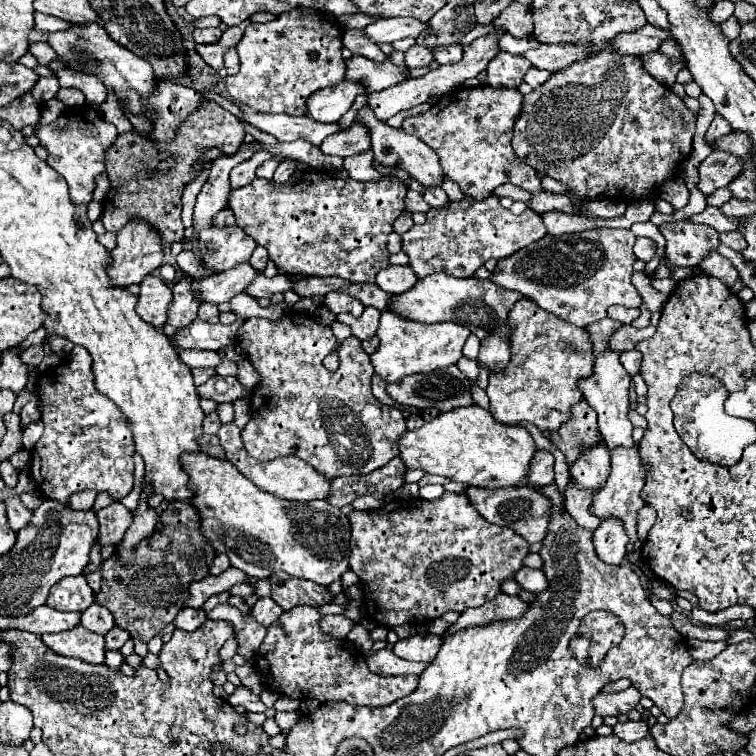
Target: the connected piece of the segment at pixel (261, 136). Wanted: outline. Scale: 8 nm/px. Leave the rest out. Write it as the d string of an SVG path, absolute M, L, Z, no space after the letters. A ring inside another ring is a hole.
M242 122L242 124L244 125L246 132L251 134L256 141L267 145L274 145L278 142L278 140L276 140L276 138L274 138L272 135L266 134L266 132L262 132L257 128L250 126L250 124L247 122Z

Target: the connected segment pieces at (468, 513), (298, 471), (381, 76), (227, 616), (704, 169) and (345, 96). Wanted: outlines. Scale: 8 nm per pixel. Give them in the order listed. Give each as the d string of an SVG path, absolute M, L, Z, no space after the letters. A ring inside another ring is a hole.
M444 492L438 500L426 502L422 498L414 498L414 500L394 500L378 510L366 510L366 512L358 512L354 510L350 514L350 526L352 526L352 536L350 536L350 568L358 574L362 588L364 588L364 606L366 606L366 614L370 620L374 620L380 626L386 628L394 628L400 624L424 624L424 620L434 620L440 618L442 614L456 610L456 612L464 612L468 608L478 608L484 602L492 600L498 592L500 592L500 582L514 578L514 574L518 572L518 568L522 568L522 560L528 554L528 542L518 536L514 530L506 528L506 526L494 526L488 524L470 504L470 500L464 494L450 494Z
M232 422L232 424L224 424L220 430L218 430L218 438L220 438L220 444L226 452L226 460L232 462L238 472L242 472L248 480L252 480L258 488L274 494L274 496L280 496L280 498L286 498L286 500L302 500L302 502L308 502L308 500L326 500L326 496L330 496L330 480L324 478L320 472L314 472L314 468L310 468L310 464L306 464L304 460L298 460L294 456L286 456L286 458L276 458L276 460L270 460L270 462L262 462L262 460L254 460L242 440L240 440L240 428Z
M354 54L346 62L346 80L364 82L368 92L390 88L394 84L400 84L406 78L410 78L410 70L398 68L390 60L386 60L386 64L378 64L374 60L368 60L366 56Z
M220 604L214 610L210 610L208 620L230 620L234 624L234 630L238 634L236 652L244 658L252 658L266 636L266 626L262 626L250 614L244 614L242 610L234 608L230 604Z
M714 150L704 162L698 166L698 184L696 188L710 196L714 190L724 188L734 180L734 176L740 176L744 170L744 162L738 160L738 156L722 150Z
M344 80L336 86L314 92L308 100L308 116L318 122L338 122L352 106L354 98L362 94L362 84L346 84Z

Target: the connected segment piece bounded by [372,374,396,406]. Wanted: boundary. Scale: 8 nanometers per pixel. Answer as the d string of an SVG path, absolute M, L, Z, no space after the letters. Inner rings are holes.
M374 374L374 376L372 376L372 392L374 392L374 396L376 396L380 402L390 404L390 406L394 406L394 404L396 404L390 396L386 396L386 382L384 382L378 374Z

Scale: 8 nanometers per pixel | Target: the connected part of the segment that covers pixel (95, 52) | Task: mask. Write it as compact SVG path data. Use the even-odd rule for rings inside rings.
M96 22L78 24L78 26L72 26L70 30L48 34L48 44L54 48L58 58L64 60L72 70L94 74L98 80L102 80L106 88L114 88L120 104L126 102L130 112L144 116L142 104L152 94L156 84L150 64L142 60L140 56L134 56L130 50L122 48L120 44L116 44Z

